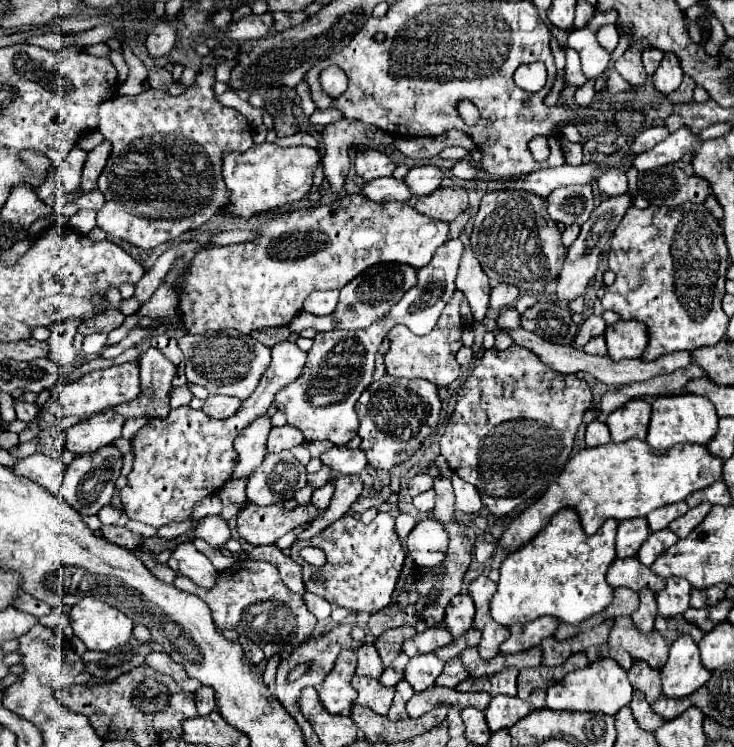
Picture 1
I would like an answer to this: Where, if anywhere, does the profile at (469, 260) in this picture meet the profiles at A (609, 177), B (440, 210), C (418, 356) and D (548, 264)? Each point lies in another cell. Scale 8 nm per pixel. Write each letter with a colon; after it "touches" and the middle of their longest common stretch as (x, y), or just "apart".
A: apart
B: apart
C: touches (462, 293)
D: touches (478, 261)

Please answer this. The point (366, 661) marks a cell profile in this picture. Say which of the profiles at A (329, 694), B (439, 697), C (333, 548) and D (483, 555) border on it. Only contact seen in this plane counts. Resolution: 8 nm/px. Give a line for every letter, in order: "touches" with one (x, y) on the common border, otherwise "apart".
A: touches (356, 662)
B: apart
C: apart
D: apart

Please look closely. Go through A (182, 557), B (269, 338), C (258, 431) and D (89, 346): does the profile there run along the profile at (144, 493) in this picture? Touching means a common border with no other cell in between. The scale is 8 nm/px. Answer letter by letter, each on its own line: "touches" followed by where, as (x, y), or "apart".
A: apart
B: touches (278, 342)
C: touches (235, 439)
D: apart

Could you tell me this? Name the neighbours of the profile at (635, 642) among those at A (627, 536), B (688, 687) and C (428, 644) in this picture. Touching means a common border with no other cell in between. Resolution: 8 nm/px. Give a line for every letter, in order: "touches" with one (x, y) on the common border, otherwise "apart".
A: apart
B: touches (667, 657)
C: apart

